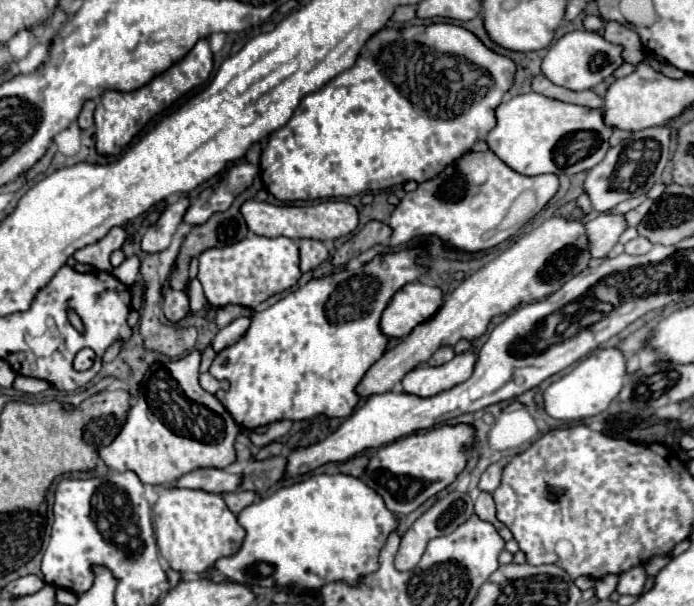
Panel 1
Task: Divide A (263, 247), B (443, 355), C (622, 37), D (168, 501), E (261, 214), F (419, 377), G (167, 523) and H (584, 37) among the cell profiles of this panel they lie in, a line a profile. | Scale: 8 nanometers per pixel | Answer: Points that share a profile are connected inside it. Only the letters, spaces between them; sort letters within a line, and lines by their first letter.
A
B
C
D G
E
F
H

